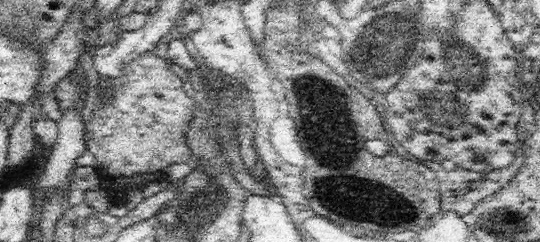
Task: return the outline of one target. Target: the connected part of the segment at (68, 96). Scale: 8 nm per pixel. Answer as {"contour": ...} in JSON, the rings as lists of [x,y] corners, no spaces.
{"contour":[[[80,59],[77,61],[77,67],[63,79],[56,83],[53,89],[57,104],[64,111],[67,108],[75,106],[77,110],[81,110],[87,100],[87,79],[86,74],[83,72]]]}

